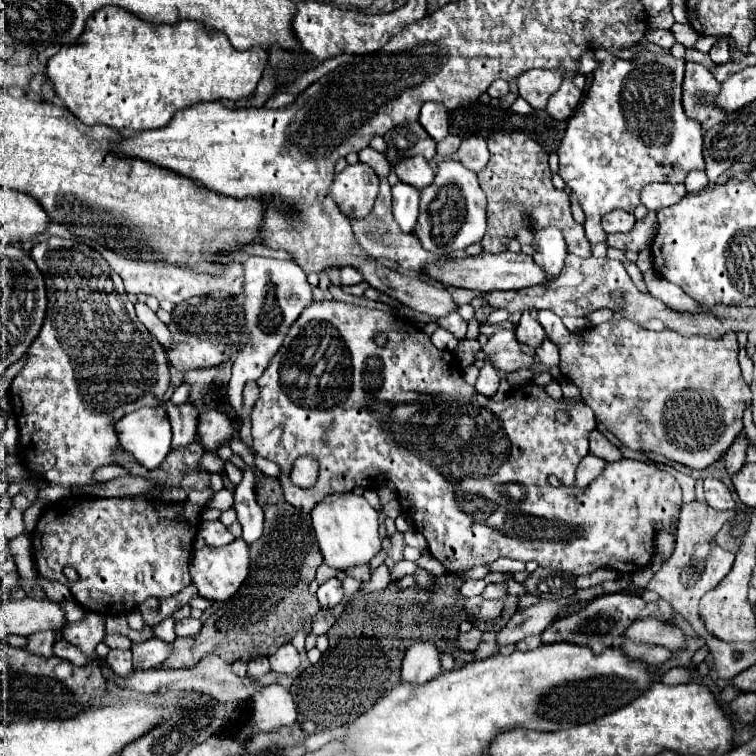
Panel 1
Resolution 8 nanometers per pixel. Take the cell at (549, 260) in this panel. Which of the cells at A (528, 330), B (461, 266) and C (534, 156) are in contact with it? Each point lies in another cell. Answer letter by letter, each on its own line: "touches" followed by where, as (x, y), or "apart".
A: apart
B: touches (541, 266)
C: touches (559, 229)

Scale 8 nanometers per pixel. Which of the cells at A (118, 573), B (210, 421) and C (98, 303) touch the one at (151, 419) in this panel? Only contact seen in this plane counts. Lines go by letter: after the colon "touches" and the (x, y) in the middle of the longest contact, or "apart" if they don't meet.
A: touches (141, 465)
B: apart
C: touches (126, 414)

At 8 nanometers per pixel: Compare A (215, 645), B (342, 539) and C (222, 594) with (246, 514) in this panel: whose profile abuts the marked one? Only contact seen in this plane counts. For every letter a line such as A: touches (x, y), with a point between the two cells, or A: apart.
A: touches (260, 506)
B: apart
C: touches (243, 542)

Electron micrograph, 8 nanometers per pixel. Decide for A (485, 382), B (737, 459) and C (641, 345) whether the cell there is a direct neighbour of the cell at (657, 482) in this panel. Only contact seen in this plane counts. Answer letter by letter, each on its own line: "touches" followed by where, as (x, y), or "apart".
A: touches (480, 393)
B: apart
C: touches (590, 408)

